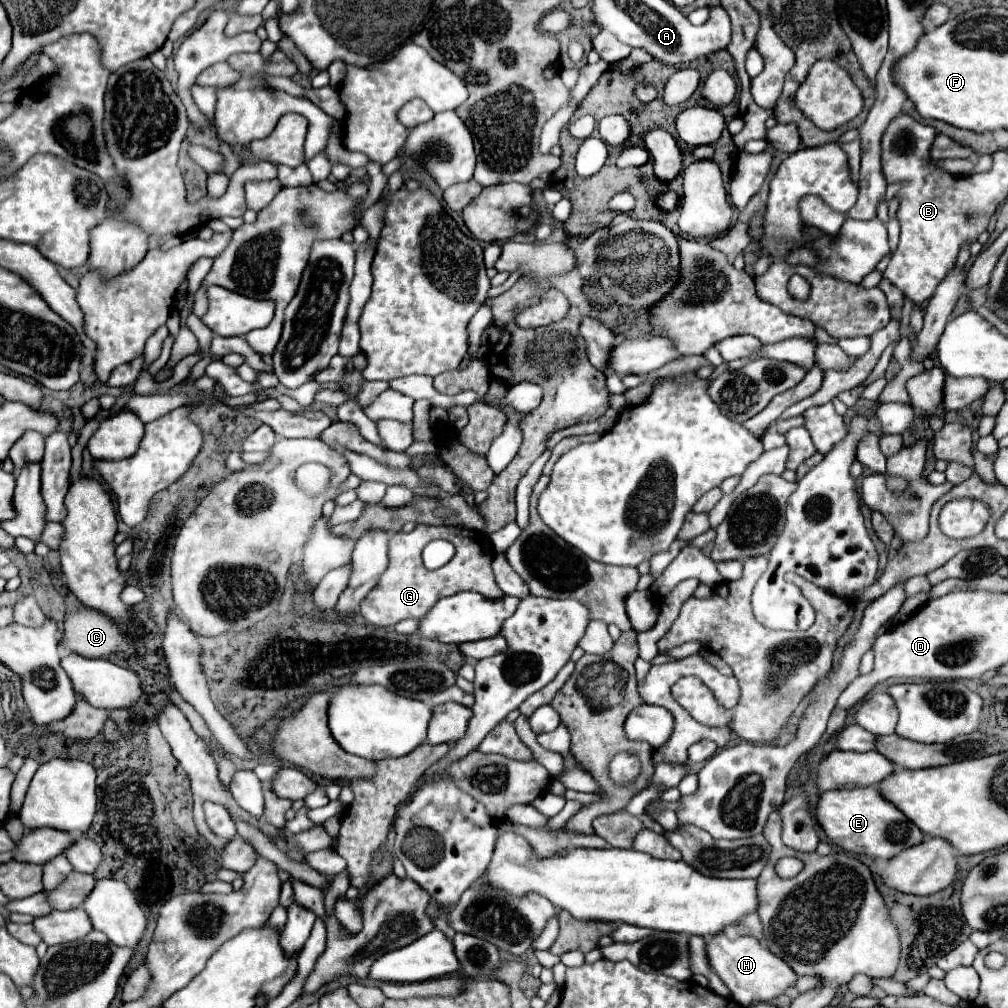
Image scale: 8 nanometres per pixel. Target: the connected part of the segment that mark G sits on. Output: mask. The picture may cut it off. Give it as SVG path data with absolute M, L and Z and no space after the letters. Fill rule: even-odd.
M416 524L416 528L408 534L402 534L402 532L392 534L388 556L390 556L390 564L386 572L380 576L378 584L368 592L368 596L360 604L360 614L368 624L384 628L384 626L394 626L404 618L420 620L440 598L462 590L480 592L484 598L490 598L490 600L504 596L504 592L494 582L494 574L490 566L494 558L492 548L486 544L486 540L480 534L466 530L464 526ZM436 538L444 538L452 542L456 546L456 554L446 566L432 572L422 566L422 548Z

